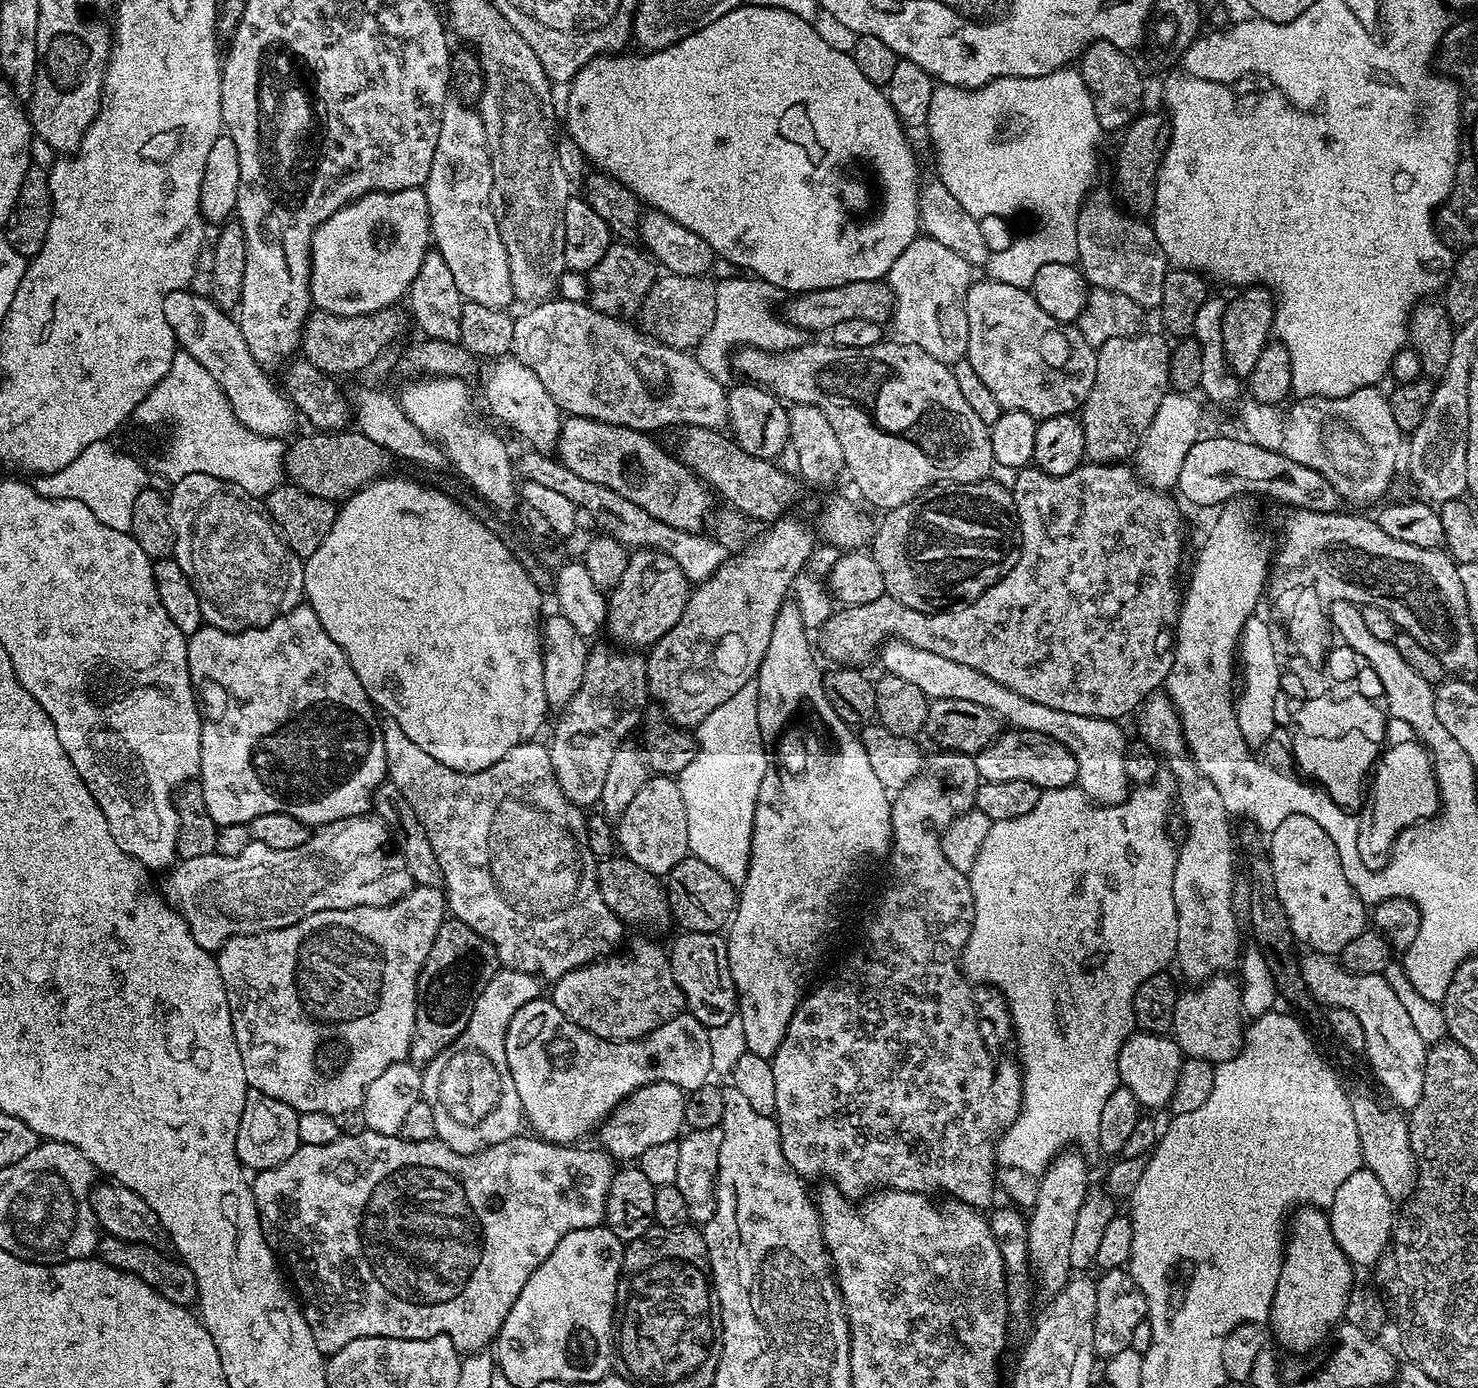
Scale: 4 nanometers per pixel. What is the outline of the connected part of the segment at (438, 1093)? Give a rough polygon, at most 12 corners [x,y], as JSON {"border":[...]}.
{"border":[[501,967],[423,1065],[436,1139],[469,1156],[521,1131],[510,1018],[541,999]]}

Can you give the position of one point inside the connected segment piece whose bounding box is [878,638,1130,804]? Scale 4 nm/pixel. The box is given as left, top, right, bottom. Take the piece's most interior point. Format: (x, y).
(1098, 745)

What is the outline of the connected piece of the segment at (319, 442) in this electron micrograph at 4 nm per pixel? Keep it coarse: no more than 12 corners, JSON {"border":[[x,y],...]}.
{"border":[[358,430],[287,445],[291,483],[347,500],[381,479],[392,453]]}

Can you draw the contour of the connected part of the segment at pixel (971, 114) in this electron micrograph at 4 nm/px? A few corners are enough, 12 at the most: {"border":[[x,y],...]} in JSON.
{"border":[[1075,67],[940,84],[938,179],[1032,233],[987,277],[1077,263],[1102,129]]}

